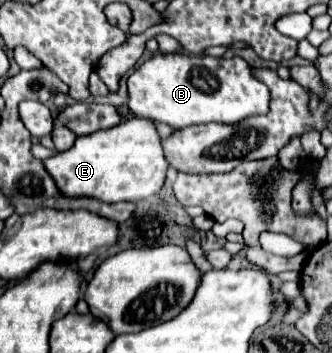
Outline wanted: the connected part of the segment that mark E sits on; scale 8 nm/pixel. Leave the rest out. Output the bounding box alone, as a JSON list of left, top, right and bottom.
[42,118,166,202]

